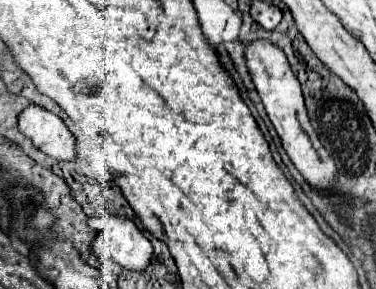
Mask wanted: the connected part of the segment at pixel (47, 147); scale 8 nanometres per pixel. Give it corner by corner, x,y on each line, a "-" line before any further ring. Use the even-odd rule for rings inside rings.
32,104
20,114
18,126
44,154
56,160
76,158
76,138
56,114

